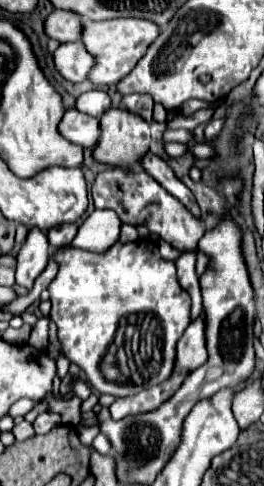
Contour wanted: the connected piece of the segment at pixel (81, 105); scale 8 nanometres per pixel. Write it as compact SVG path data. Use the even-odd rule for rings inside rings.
M91 90L77 98L77 108L95 118L99 118L109 106L111 106L111 98L103 90Z

